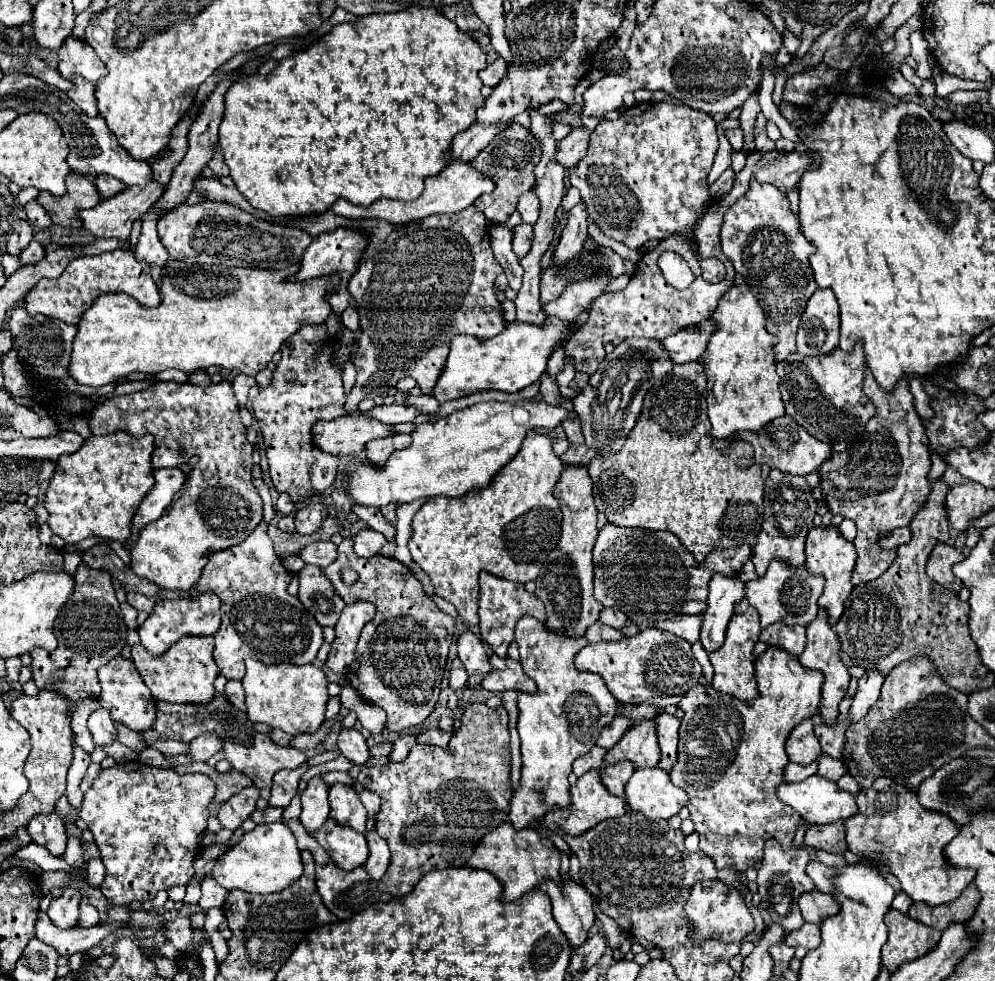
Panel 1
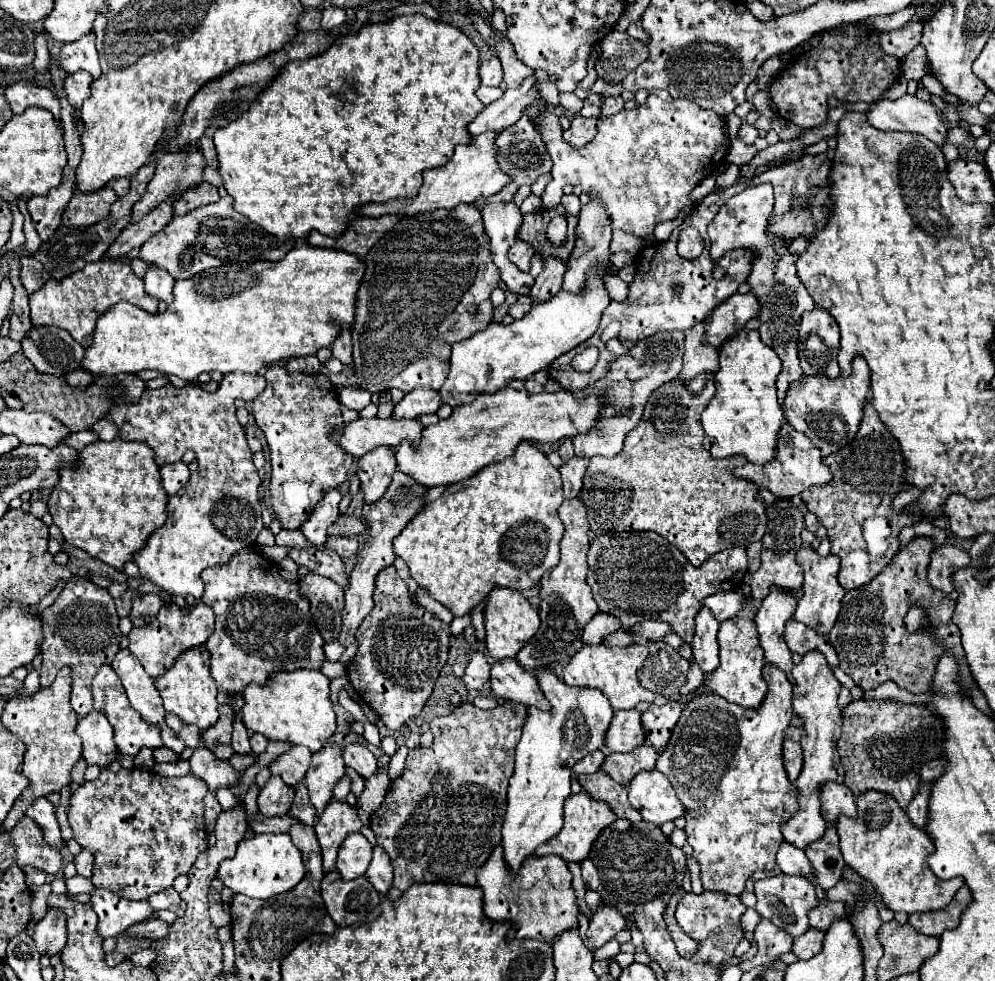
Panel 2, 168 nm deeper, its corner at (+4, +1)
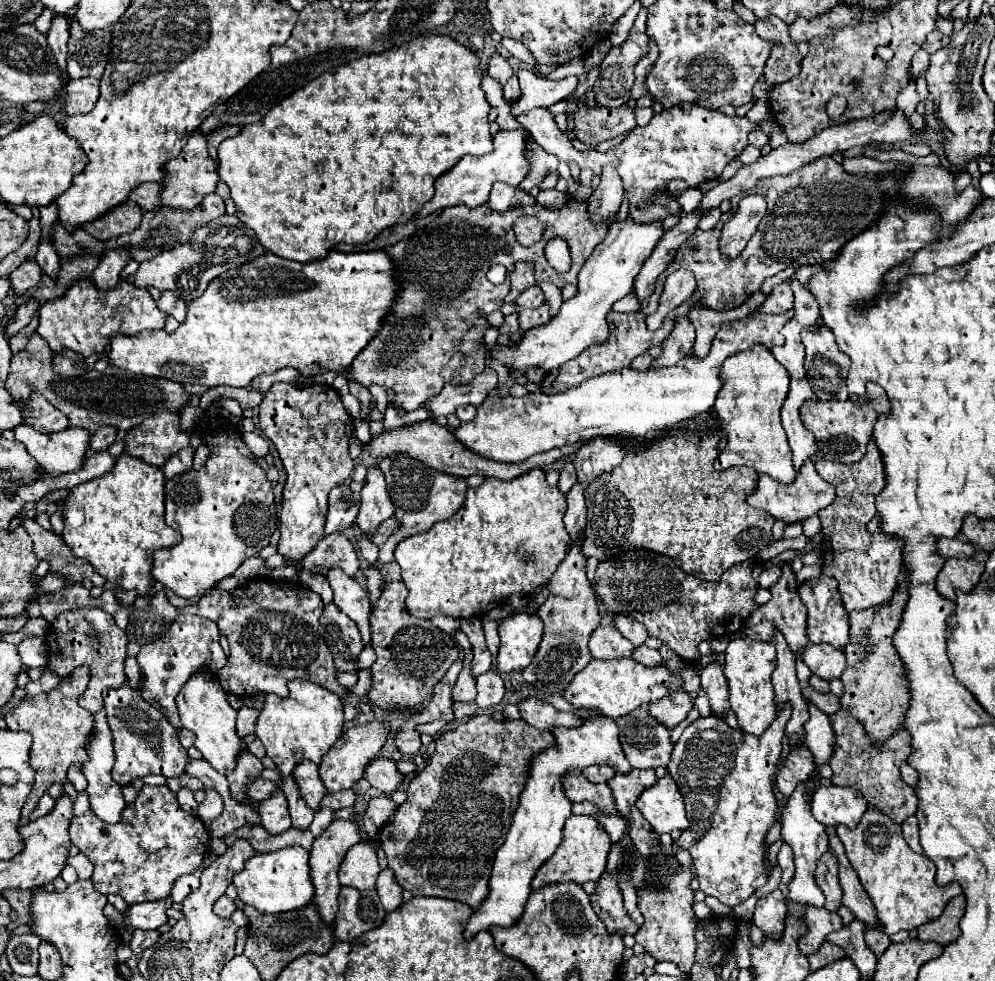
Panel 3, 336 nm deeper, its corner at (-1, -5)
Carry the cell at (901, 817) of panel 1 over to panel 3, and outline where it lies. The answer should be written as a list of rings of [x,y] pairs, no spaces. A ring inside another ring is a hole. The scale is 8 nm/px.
[[[868,808],[854,830],[838,826],[838,838],[846,848],[846,856],[856,870],[860,884],[874,902],[876,926],[882,928],[882,932],[888,936],[900,930],[914,930],[926,922],[936,920],[948,900],[962,894],[962,888],[956,882],[944,888],[938,886],[934,880],[934,862],[924,854],[912,852],[902,838],[900,824],[894,824],[874,808]]]

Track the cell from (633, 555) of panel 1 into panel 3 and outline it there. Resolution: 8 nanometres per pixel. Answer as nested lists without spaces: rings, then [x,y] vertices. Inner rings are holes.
[[[630,550],[620,558],[610,558],[598,564],[594,590],[606,612],[638,620],[646,626],[650,638],[658,638],[680,658],[698,662],[700,642],[736,634],[744,620],[754,612],[758,606],[754,596],[762,570],[764,564],[758,558],[750,558],[744,564],[732,566],[720,582],[706,582],[676,568],[668,556]]]

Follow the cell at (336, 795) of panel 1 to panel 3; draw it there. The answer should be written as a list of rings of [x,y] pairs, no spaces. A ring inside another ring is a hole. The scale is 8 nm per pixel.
[[[334,820],[312,844],[312,850],[310,850],[310,880],[316,888],[314,892],[314,900],[312,904],[316,904],[318,912],[320,912],[320,918],[330,924],[334,928],[334,920],[336,920],[336,908],[338,908],[338,892],[340,892],[340,882],[338,882],[338,868],[340,868],[340,862],[344,858],[344,854],[360,842],[360,830],[358,826],[352,822],[352,820]]]

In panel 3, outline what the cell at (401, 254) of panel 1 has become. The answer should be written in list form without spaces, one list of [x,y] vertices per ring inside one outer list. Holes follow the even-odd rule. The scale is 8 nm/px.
[[[570,196],[558,210],[554,226],[544,228],[540,242],[524,248],[512,232],[512,222],[520,214],[520,208],[512,208],[510,212],[492,212],[486,204],[474,210],[464,204],[456,204],[442,210],[442,214],[426,228],[394,246],[388,246],[386,252],[400,270],[400,294],[392,314],[378,330],[376,338],[350,364],[348,378],[366,388],[380,384],[396,394],[406,392],[406,412],[424,406],[440,392],[440,388],[444,388],[446,382],[470,382],[486,368],[484,330],[488,330],[488,322],[484,316],[502,308],[504,296],[510,290],[510,280],[494,286],[486,278],[488,268],[492,264],[502,264],[506,270],[512,270],[516,262],[524,260],[534,264],[538,284],[552,282],[558,288],[576,284],[578,272],[592,254],[592,248],[604,240],[608,224],[618,218],[612,216],[610,220],[594,224],[588,216],[588,204]],[[550,238],[566,240],[572,256],[568,272],[558,272],[548,264],[544,248]]]

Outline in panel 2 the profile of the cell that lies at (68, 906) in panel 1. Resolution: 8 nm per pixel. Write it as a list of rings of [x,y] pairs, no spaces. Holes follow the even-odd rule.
[[[47,910],[43,920],[35,926],[33,940],[41,954],[59,954],[67,942],[67,924],[63,922],[63,914],[59,914],[59,910]]]

